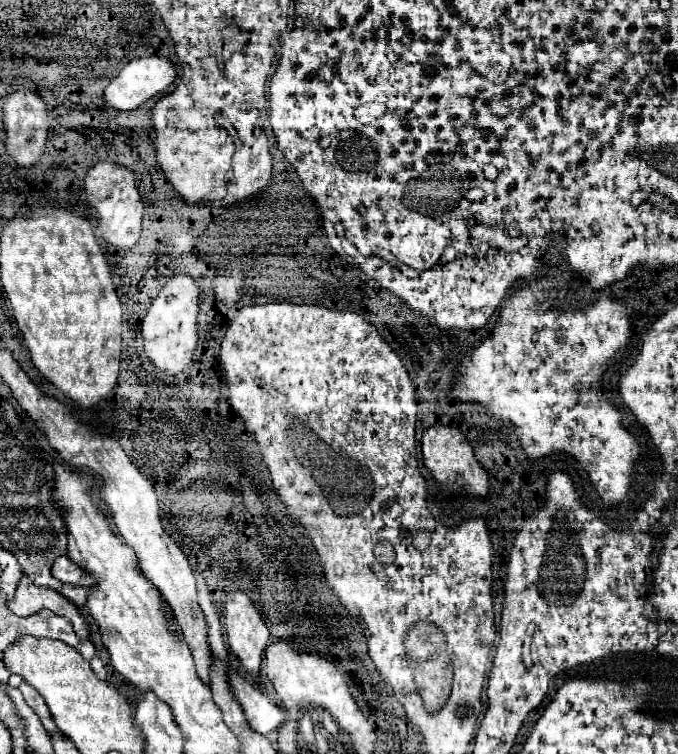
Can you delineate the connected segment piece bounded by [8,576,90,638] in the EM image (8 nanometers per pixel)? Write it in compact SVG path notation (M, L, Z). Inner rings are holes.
M22 576L22 580L18 582L14 600L10 600L8 606L18 616L28 616L28 614L34 614L34 612L38 612L42 608L48 608L54 614L70 618L78 638L90 638L88 620L78 610L78 606L74 602L70 602L68 598L64 598L60 592L56 592L52 588L32 584L32 580L28 580L26 576Z

